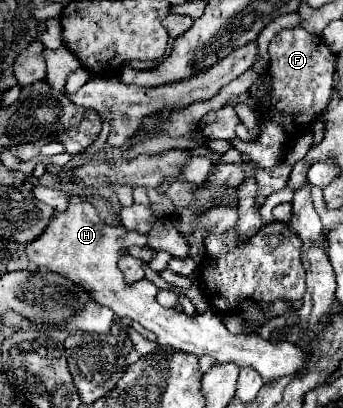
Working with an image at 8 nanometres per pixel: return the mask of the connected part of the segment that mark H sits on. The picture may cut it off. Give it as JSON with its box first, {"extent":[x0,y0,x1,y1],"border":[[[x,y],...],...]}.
{"extent":[26,193,306,381],"border":[[[72,193],[68,209],[64,213],[56,213],[46,231],[34,243],[26,245],[26,255],[38,269],[58,273],[82,287],[94,301],[110,307],[118,319],[128,317],[156,333],[160,345],[170,345],[194,355],[210,355],[218,363],[234,361],[240,367],[250,365],[262,375],[264,381],[276,381],[278,377],[292,375],[302,369],[306,355],[300,347],[288,341],[272,343],[258,335],[234,335],[224,327],[214,307],[198,317],[178,313],[176,309],[164,309],[156,301],[158,287],[148,279],[126,285],[122,271],[116,265],[120,249],[126,245],[146,245],[146,235],[128,231],[124,227],[106,225],[86,199],[82,199],[78,193]]]}

